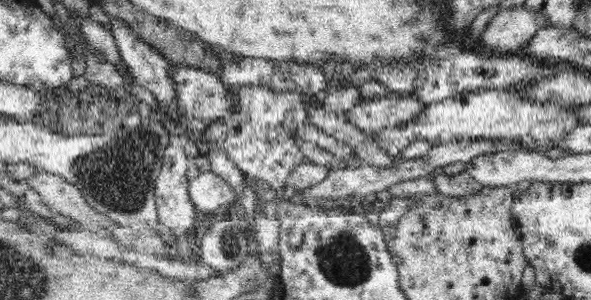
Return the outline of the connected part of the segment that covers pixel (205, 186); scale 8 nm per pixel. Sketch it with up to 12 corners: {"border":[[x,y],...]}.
{"border":[[211,171],[189,179],[187,192],[207,218],[233,202],[228,184]]}

